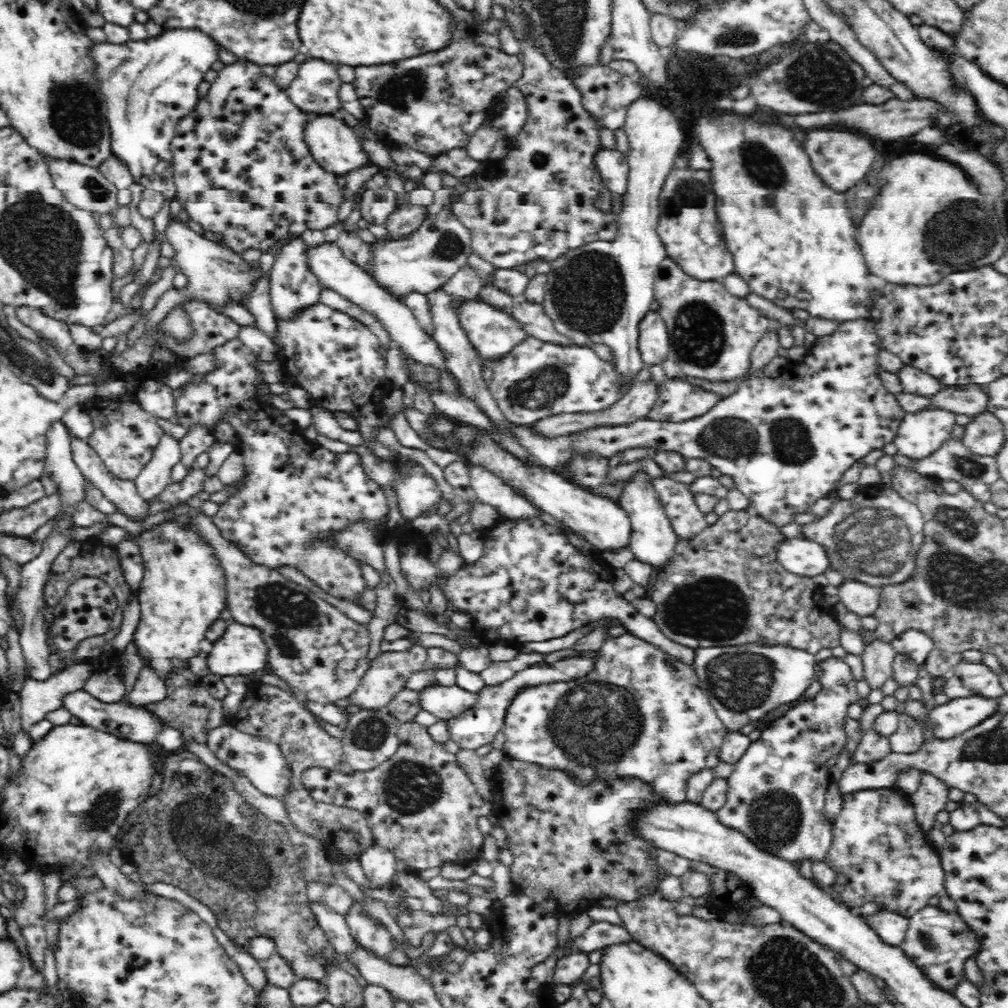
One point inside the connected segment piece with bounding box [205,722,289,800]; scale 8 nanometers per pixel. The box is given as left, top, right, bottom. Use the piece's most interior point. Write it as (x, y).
(259, 760)

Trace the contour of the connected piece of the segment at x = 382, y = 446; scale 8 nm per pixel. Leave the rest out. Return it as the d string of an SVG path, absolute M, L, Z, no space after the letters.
M320 301L316 304L306 305L289 317L280 317L275 320L276 327L276 348L278 359L282 368L288 375L290 382L302 386L311 394L313 406L320 406L326 410L350 412L350 416L357 424L357 431L360 433L363 445L384 461L391 461L399 458L398 451L388 447L384 441L376 437L376 430L380 428L392 428L392 414L384 410L384 394L390 394L392 388L386 386L385 377L385 354L386 347L379 342L362 321L351 317L348 313L330 308Z

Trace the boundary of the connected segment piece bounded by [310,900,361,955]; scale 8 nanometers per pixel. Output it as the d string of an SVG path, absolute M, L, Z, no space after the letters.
M324 900L311 902L310 907L312 907L318 924L324 930L327 940L332 943L337 954L352 954L360 948L361 944L352 936L345 915L334 912L325 905Z

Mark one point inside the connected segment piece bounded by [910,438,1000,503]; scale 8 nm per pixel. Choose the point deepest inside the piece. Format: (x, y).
(952, 460)

